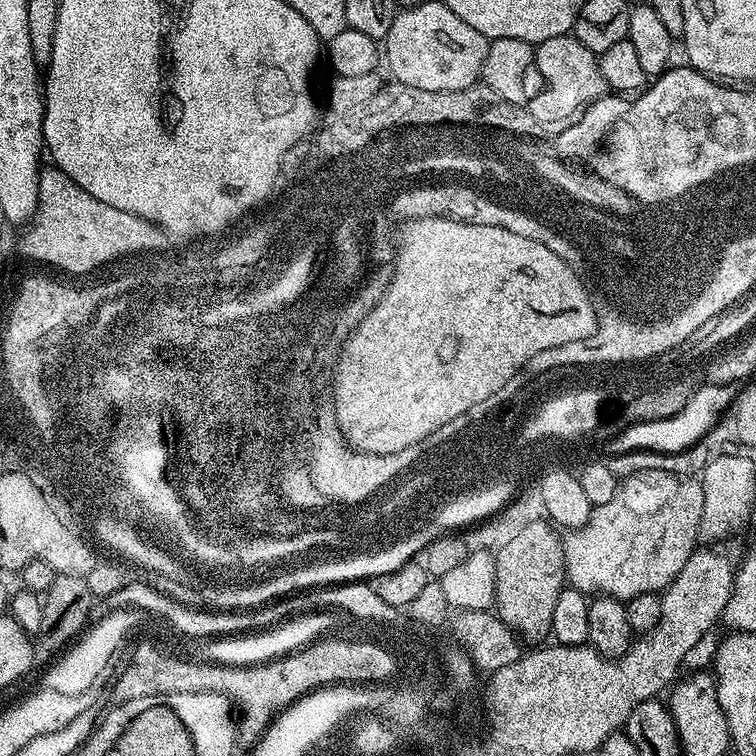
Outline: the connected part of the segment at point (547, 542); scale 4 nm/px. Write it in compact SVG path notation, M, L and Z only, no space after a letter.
M547 519L532 520L524 524L500 549L495 549L496 557L496 603L494 611L506 626L510 626L521 641L536 646L549 639L554 618L554 602L566 586L564 575L564 542L561 533Z

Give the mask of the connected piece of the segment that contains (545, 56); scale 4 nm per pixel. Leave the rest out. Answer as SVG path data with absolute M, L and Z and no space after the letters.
M569 34L558 38L546 38L546 42L535 45L535 50L538 70L544 79L544 86L526 107L530 114L534 114L534 118L538 118L538 122L564 124L571 121L577 114L582 113L589 104L605 95L606 85L602 78L597 53L591 52L586 46L582 46L582 42L578 42L575 35Z

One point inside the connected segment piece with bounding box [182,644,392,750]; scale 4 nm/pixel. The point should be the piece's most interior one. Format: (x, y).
(259, 693)

